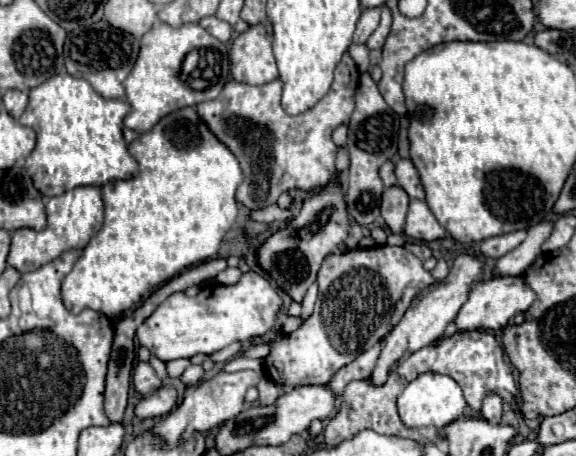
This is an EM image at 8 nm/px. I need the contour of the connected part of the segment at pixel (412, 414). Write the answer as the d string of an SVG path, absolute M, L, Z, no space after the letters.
M436 372L420 374L398 396L398 414L402 422L410 428L442 428L444 424L450 424L452 420L460 418L464 410L466 410L466 400L462 388L456 384L454 378Z

